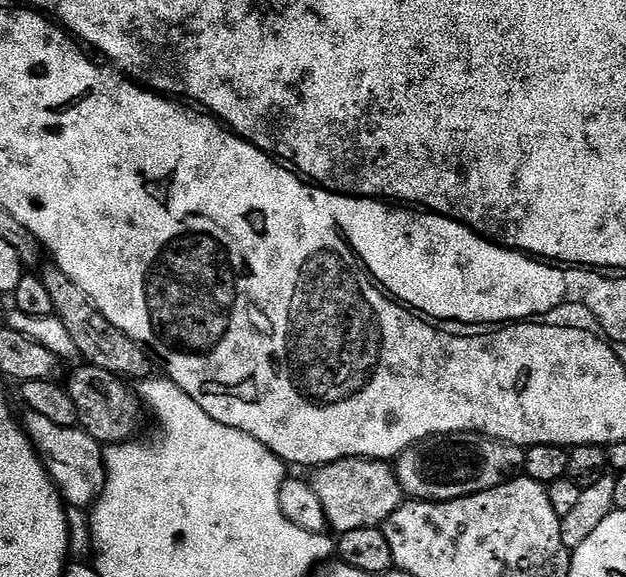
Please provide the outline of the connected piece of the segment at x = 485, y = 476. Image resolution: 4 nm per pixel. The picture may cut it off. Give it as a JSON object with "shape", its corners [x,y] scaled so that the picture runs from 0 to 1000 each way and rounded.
{"shape":[[[719,749],[709,756],[685,756],[679,766],[649,776],[629,799],[628,813],[645,861],[658,868],[728,867],[775,849],[788,849],[835,816],[837,778],[827,769],[786,763],[764,749]]]}

